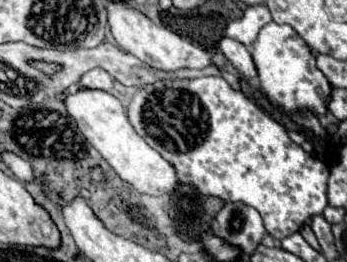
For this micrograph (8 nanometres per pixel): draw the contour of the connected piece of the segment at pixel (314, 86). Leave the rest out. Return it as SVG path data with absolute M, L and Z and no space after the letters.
M274 21L264 25L252 45L252 59L258 69L260 89L270 97L272 103L294 113L326 113L326 105L330 99L330 83L324 77L324 73L316 67L310 47L300 39L300 35L296 35L296 31L290 25L278 25Z

